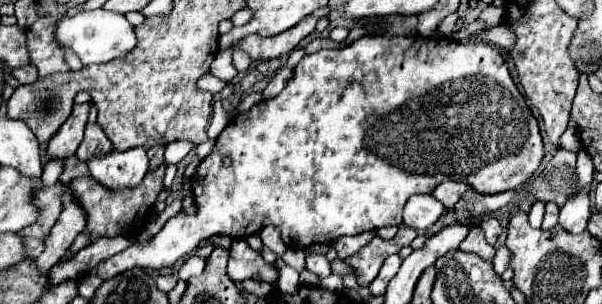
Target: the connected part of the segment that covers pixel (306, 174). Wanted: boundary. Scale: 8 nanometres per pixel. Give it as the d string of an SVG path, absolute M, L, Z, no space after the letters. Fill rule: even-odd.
M362 36L354 44L348 44L346 48L338 50L320 50L316 54L306 54L298 66L294 68L292 78L286 82L284 90L272 98L272 100L262 100L260 104L252 106L248 112L238 114L232 118L232 122L222 130L222 134L216 138L214 150L200 162L196 168L196 174L192 178L192 194L194 194L194 206L196 214L186 214L178 212L172 216L162 230L148 242L134 240L126 250L114 254L112 258L102 260L90 274L96 274L100 280L110 280L116 274L122 274L130 268L152 268L160 270L166 266L174 266L176 260L188 256L202 240L208 240L210 236L230 236L230 238L248 238L256 232L260 232L264 226L272 224L278 226L282 232L282 240L288 248L298 250L298 248L310 248L314 244L334 244L336 238L340 236L354 236L362 234L366 230L378 230L382 226L400 226L402 224L402 208L406 200L414 194L432 194L432 190L442 184L444 180L462 180L468 186L472 186L480 194L498 194L506 190L518 190L522 184L526 184L536 168L540 166L544 158L544 146L540 140L540 128L536 118L532 116L530 108L526 106L524 96L518 92L516 84L510 78L508 66L502 58L502 52L486 42L474 42L470 40L468 44L460 44L454 40L448 40L444 36L440 38L422 38L422 36ZM416 134L418 138L418 148L410 150L406 146L406 138L412 138ZM224 158L230 158L230 166L224 166Z

